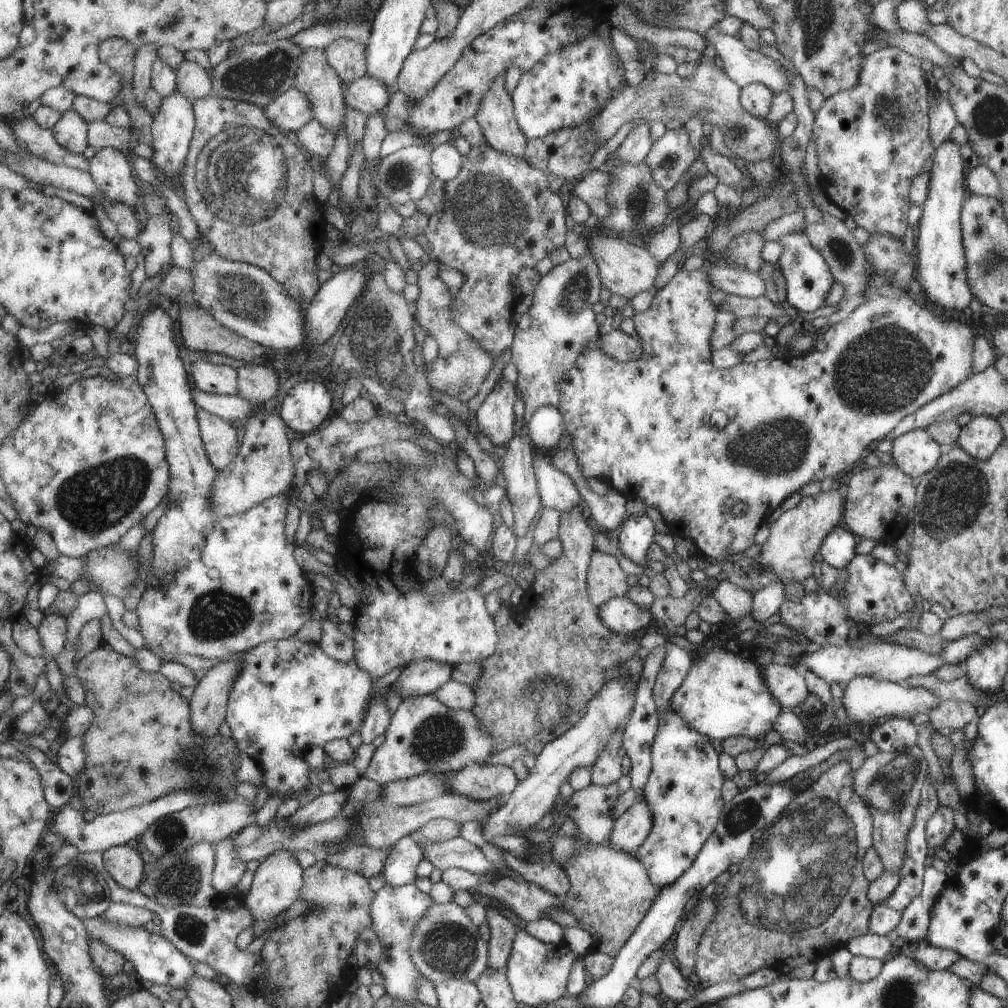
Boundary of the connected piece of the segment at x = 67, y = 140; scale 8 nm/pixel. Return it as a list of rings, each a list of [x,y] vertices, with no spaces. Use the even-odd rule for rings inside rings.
[[[76,109],[65,112],[53,129],[60,144],[76,154],[84,154],[91,145],[89,121]]]

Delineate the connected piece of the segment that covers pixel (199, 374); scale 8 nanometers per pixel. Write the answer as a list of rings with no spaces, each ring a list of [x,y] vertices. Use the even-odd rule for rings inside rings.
[[[200,360],[192,367],[192,378],[199,391],[213,395],[237,394],[237,369],[228,365],[215,365]]]

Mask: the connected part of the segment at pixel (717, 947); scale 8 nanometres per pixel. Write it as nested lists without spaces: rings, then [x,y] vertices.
[[[842,761],[822,775],[804,792],[800,792],[797,798],[788,805],[782,814],[772,823],[761,828],[754,835],[754,844],[752,852],[739,862],[739,871],[730,877],[724,888],[717,887],[714,895],[720,895],[723,902],[716,913],[716,916],[708,923],[705,931],[702,933],[700,944],[697,948],[697,957],[695,964],[694,977],[702,983],[708,982],[710,985],[716,985],[722,981],[738,981],[739,978],[754,972],[755,970],[772,967],[781,972],[784,966],[790,970],[806,962],[817,962],[819,959],[830,955],[839,948],[844,948],[847,942],[853,938],[865,935],[870,930],[871,914],[874,912],[875,903],[868,898],[868,889],[870,880],[866,878],[863,869],[863,858],[867,849],[874,845],[874,818],[871,813],[871,807],[867,802],[860,798],[855,791],[855,775],[850,762]]]

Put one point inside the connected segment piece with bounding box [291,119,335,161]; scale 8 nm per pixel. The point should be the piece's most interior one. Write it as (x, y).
(318, 141)

